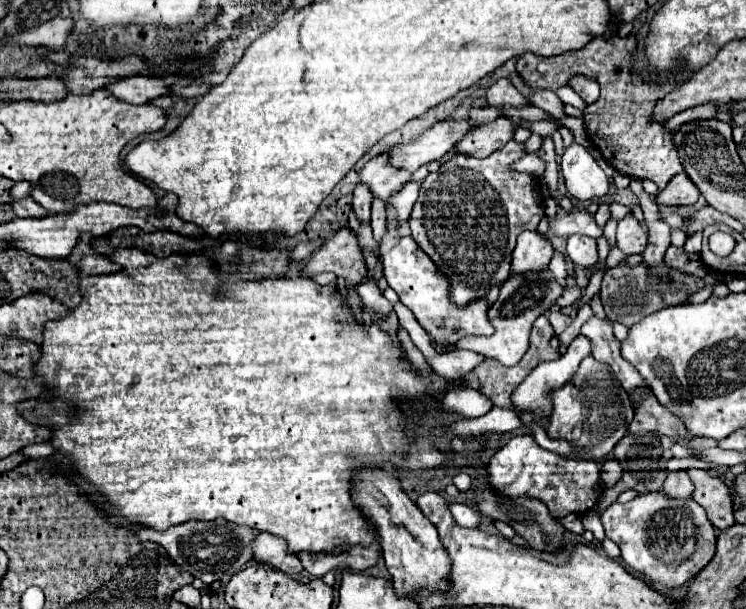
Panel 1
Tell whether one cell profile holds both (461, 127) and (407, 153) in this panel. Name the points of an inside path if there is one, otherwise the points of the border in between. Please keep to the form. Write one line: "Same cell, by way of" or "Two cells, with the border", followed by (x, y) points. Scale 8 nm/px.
Same cell, by way of (436, 147)

